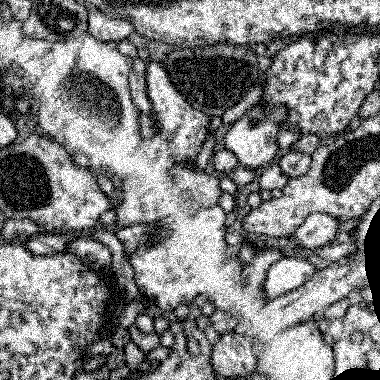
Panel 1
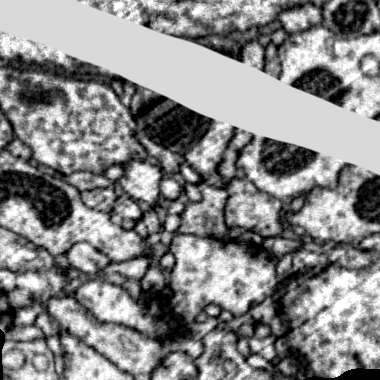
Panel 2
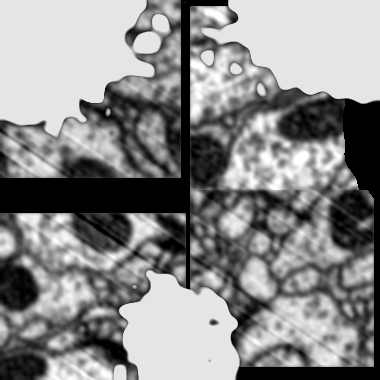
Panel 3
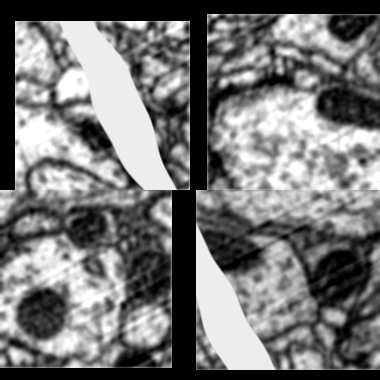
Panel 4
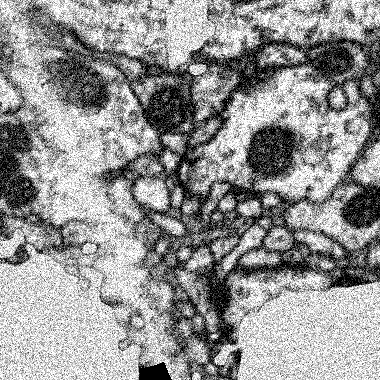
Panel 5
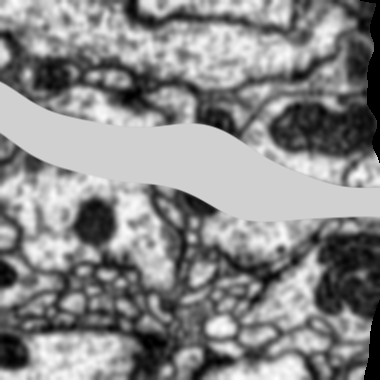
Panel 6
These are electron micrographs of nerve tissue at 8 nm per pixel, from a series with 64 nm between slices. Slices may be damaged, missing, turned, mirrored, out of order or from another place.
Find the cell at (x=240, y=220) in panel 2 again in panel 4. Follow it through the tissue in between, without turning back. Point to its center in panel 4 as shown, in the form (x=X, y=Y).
(x=19, y=357)

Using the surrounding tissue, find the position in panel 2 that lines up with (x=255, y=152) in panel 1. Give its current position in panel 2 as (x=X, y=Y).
(x=136, y=183)

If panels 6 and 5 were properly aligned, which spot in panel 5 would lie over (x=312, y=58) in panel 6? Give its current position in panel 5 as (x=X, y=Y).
(x=79, y=23)

